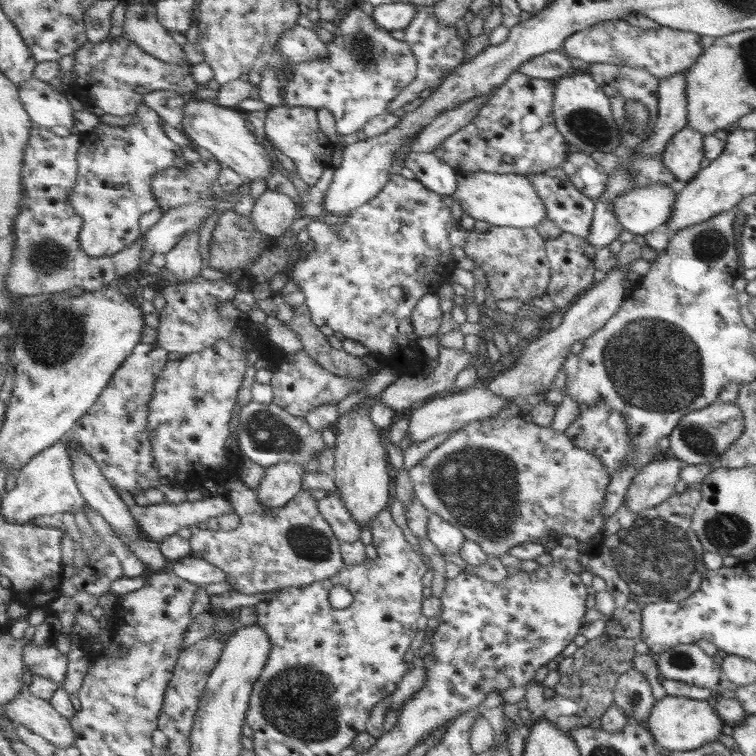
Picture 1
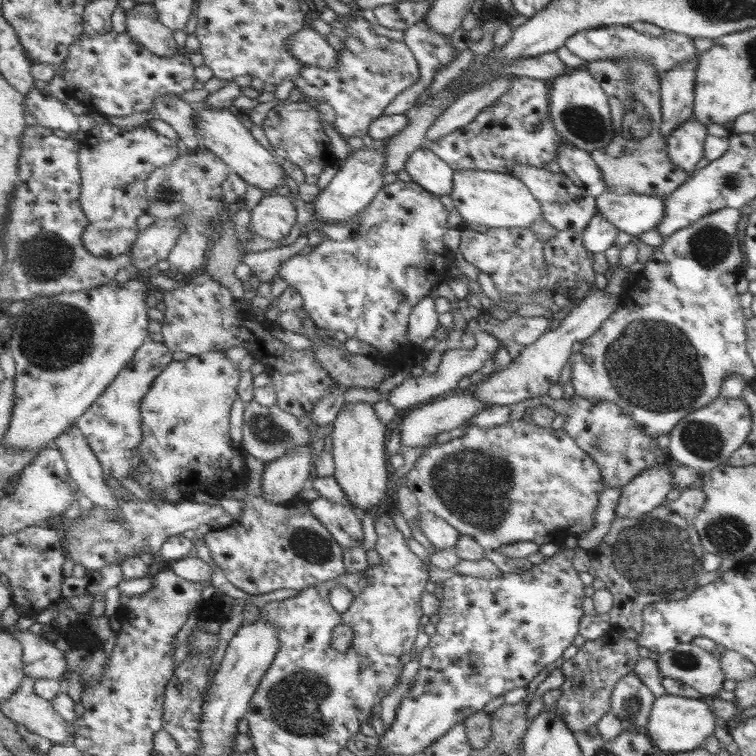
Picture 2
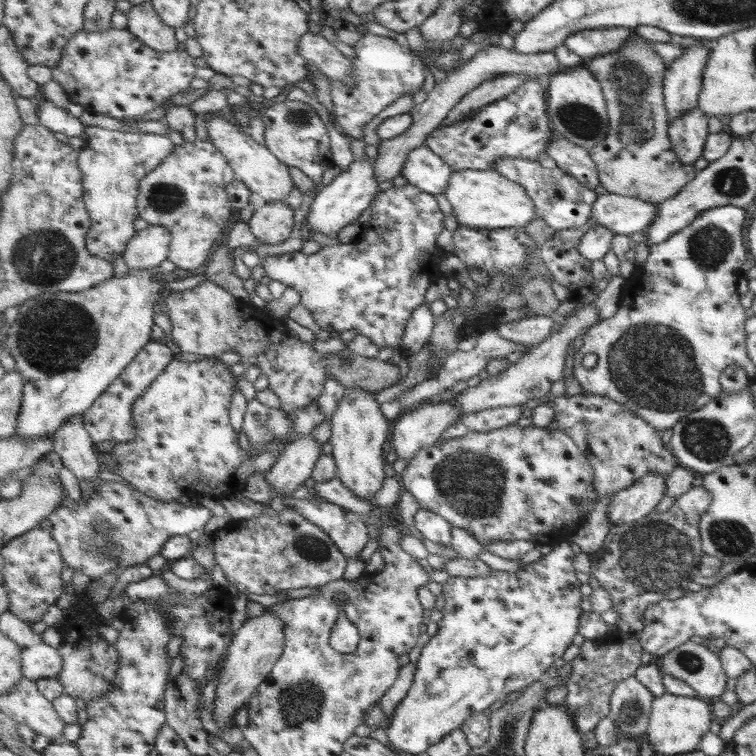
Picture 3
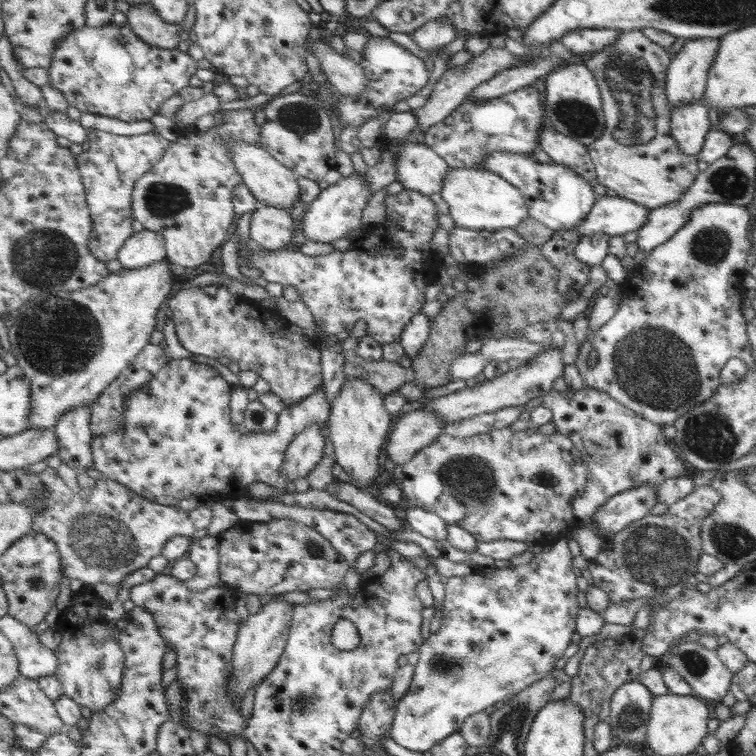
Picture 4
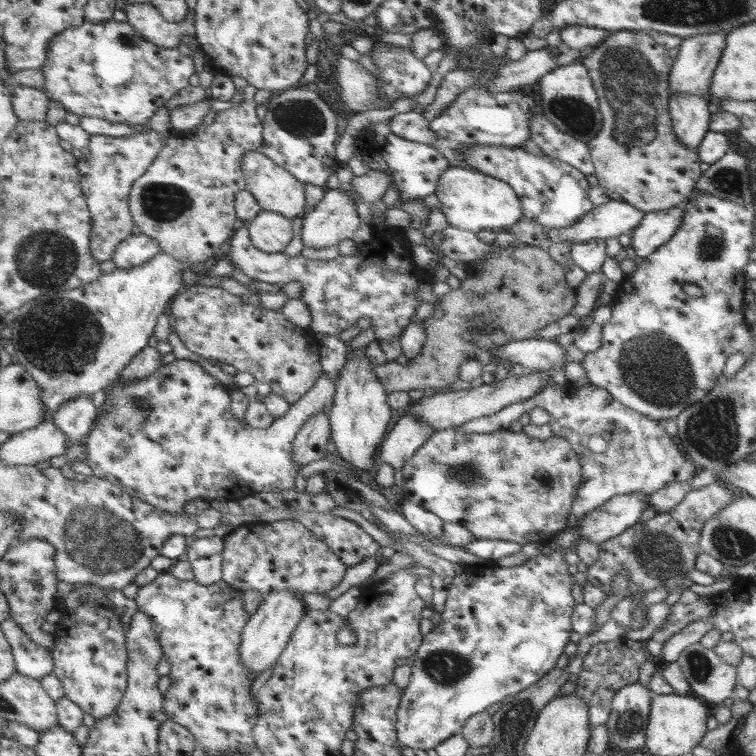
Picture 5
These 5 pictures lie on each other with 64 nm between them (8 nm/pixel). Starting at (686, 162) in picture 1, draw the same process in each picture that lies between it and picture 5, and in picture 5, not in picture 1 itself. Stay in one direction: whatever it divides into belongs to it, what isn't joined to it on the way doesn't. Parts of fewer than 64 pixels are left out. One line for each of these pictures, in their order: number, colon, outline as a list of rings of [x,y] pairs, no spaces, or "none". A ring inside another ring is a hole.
2: [[[687,120],[683,126],[675,128],[665,144],[667,144],[667,156],[673,164],[673,168],[681,170],[687,178],[695,172],[695,164],[703,158],[703,146],[705,146],[707,130],[697,120]]]
3: [[[699,108],[689,110],[681,118],[675,118],[667,128],[671,152],[683,166],[693,166],[703,156],[703,144],[707,140],[707,118]]]
4: [[[689,104],[671,110],[669,122],[669,138],[679,146],[685,156],[697,158],[705,136],[709,134],[709,120],[707,120],[707,106]]]
5: [[[671,96],[669,114],[671,114],[671,134],[689,150],[697,152],[703,136],[709,132],[709,112],[707,98],[697,96]]]

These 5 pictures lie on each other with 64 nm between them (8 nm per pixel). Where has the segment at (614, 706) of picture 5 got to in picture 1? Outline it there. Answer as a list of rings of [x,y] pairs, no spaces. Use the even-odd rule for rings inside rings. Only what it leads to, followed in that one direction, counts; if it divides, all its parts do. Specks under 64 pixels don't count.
[[[629,668],[625,674],[617,678],[617,686],[613,690],[613,702],[629,718],[637,722],[647,722],[651,708],[657,700],[653,698],[647,676],[635,668]]]

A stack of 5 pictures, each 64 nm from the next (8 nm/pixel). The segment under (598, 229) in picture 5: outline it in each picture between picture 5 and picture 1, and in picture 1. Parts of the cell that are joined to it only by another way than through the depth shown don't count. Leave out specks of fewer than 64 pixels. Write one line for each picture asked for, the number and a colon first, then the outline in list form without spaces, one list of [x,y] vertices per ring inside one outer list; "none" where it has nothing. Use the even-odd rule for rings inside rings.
1: [[[667,182],[637,186],[613,200],[615,216],[625,230],[633,232],[635,236],[645,236],[669,222],[675,196],[677,186],[669,186]]]
2: [[[603,192],[595,202],[605,218],[609,218],[621,232],[639,236],[659,226],[665,216],[665,194],[613,194]]]
3: [[[599,192],[593,202],[591,220],[603,224],[615,234],[631,236],[633,232],[645,232],[655,220],[657,212],[659,206],[651,200]]]
4: [[[599,192],[597,202],[591,206],[591,212],[585,216],[581,226],[575,230],[581,232],[581,236],[589,236],[593,232],[605,232],[609,236],[623,236],[629,232],[639,232],[641,226],[645,226],[649,208],[631,202],[627,198],[619,198],[615,194]]]

